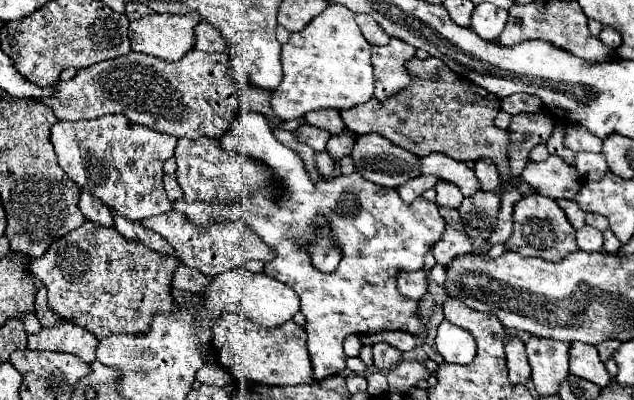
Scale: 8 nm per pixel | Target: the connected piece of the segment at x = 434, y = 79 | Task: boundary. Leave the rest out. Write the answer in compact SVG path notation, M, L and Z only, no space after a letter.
M428 57L424 61L412 59L410 77L410 85L386 103L370 99L364 105L342 111L340 115L346 129L356 135L374 131L418 157L438 151L456 161L492 159L500 173L500 189L508 187L512 183L508 155L512 143L510 131L502 131L494 125L494 117L500 111L500 99L468 79L454 75L454 71L436 57Z

